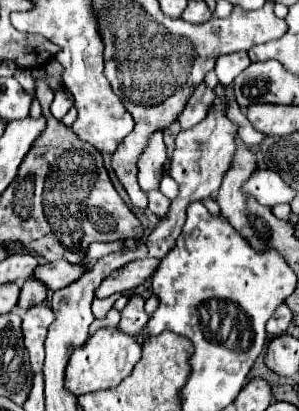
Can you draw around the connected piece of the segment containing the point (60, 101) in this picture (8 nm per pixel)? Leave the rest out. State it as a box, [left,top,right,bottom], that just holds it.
[50,88,72,120]

